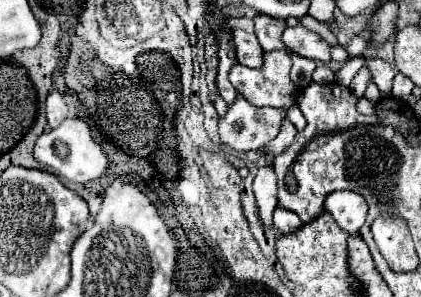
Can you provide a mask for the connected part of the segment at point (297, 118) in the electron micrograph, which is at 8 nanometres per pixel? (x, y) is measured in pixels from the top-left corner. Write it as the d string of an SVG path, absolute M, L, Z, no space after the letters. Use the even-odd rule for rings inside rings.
M296 103L287 111L287 118L294 124L298 132L301 132L306 126L306 120Z

